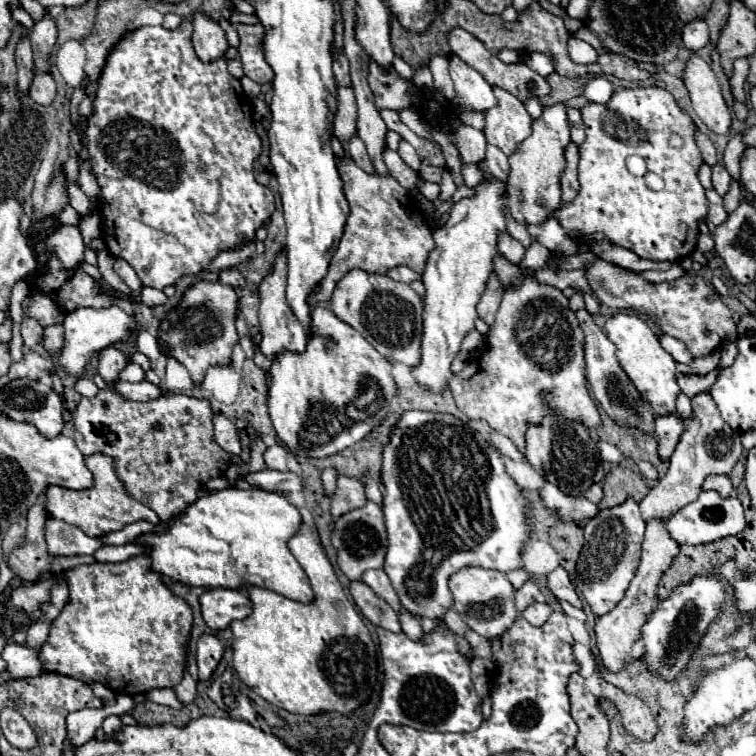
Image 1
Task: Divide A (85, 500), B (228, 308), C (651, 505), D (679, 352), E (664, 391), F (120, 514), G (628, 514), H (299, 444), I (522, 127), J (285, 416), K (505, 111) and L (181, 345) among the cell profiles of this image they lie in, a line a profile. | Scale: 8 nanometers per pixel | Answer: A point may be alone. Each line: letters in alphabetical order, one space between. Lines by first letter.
A F
B L
C
D
E
G
H J
I K

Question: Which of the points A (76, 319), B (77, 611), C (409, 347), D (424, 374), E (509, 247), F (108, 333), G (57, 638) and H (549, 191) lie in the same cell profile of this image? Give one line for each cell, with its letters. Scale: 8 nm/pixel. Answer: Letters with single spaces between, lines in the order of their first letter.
A F
B G
C
D
E
H

